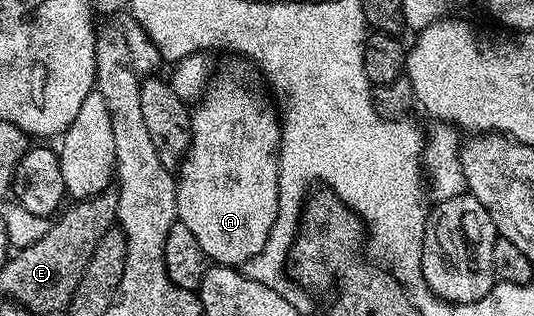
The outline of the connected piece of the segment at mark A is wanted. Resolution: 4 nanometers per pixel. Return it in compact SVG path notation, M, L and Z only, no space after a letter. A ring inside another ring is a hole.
M224 74L207 85L205 94L190 115L192 140L186 159L176 171L178 191L178 221L192 231L200 248L211 263L241 267L264 244L270 235L278 211L278 149L282 143L282 127L277 113L258 103L258 98L246 86Z

